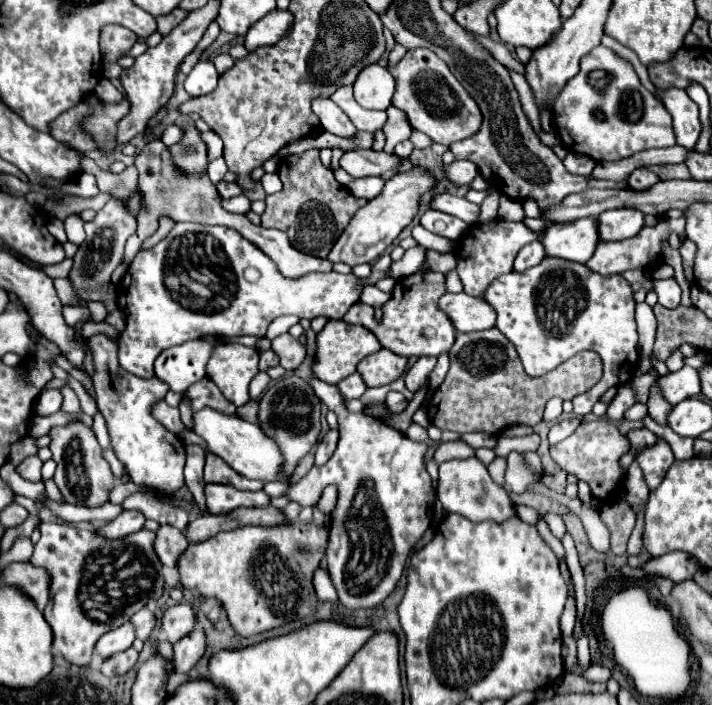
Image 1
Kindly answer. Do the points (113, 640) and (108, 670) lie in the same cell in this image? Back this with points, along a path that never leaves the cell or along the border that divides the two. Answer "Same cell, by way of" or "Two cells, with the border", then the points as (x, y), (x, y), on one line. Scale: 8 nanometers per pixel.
Two cells, with the border (100, 661), (106, 660), (116, 653), (121, 653), (132, 646)

